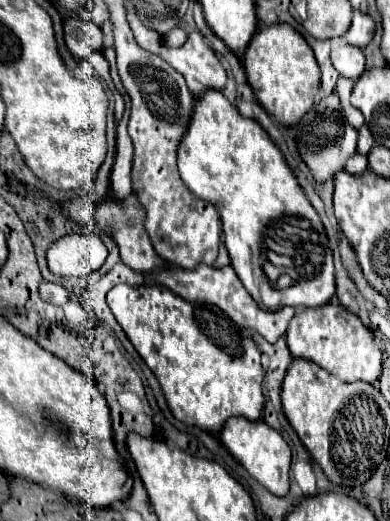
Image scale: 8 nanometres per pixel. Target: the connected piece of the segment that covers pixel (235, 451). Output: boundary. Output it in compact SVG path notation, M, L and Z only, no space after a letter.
M231 417L223 431L221 443L229 449L229 453L255 477L263 487L267 487L273 495L289 493L289 467L291 467L291 449L279 431L271 429L265 421L247 421L243 417Z

